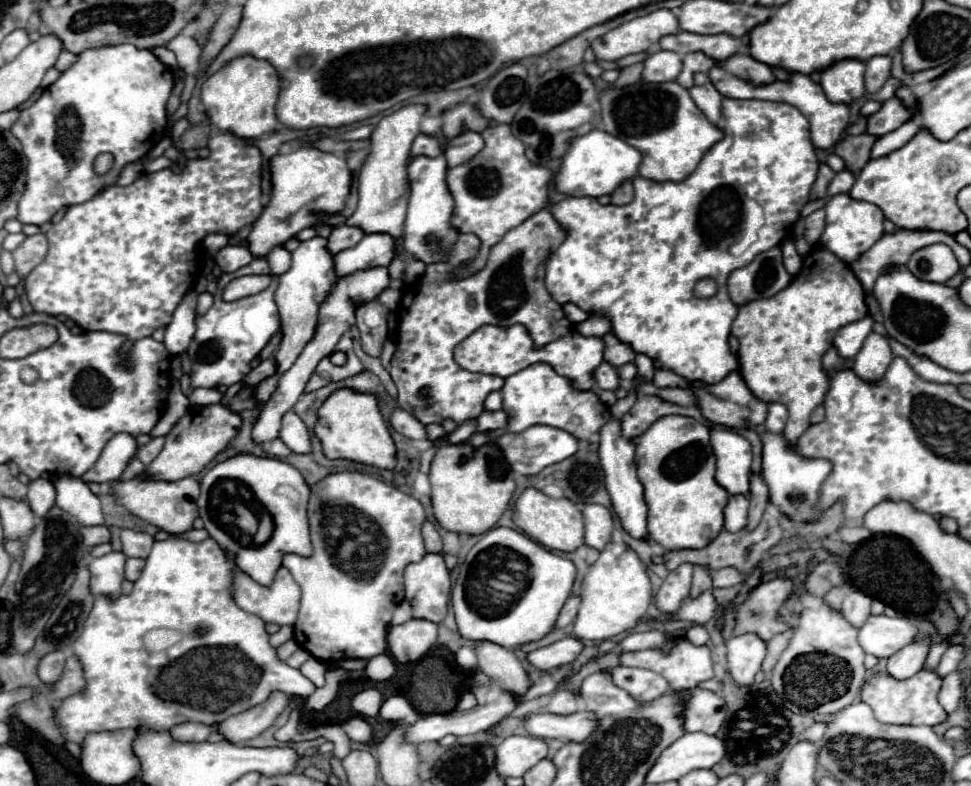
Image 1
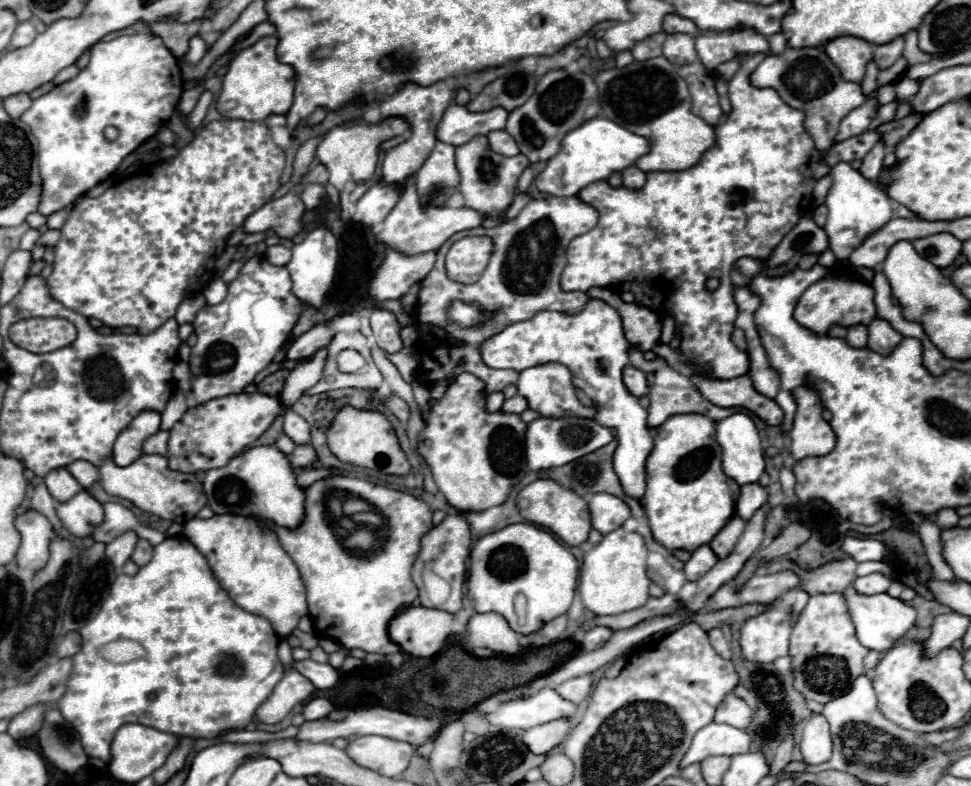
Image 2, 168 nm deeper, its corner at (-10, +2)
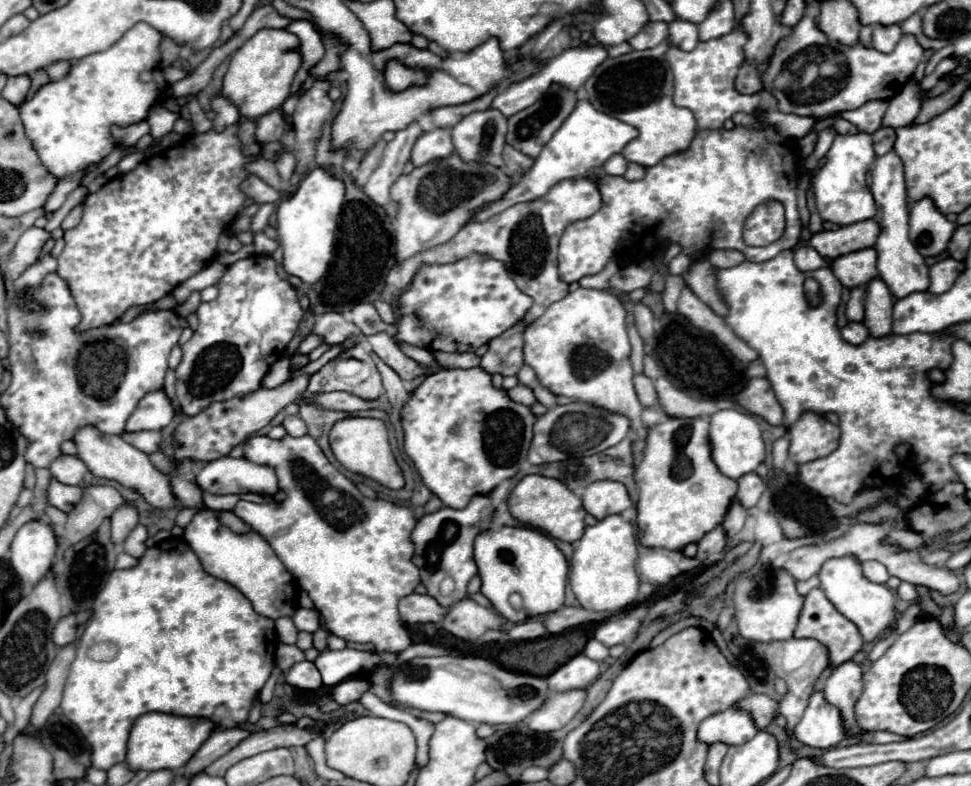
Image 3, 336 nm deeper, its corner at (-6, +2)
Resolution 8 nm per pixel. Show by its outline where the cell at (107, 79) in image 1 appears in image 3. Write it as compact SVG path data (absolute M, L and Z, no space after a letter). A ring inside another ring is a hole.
M145 22L135 24L109 50L89 54L89 56L73 62L71 70L65 78L47 82L45 86L39 88L39 92L29 102L19 106L19 114L25 124L27 136L31 138L41 162L59 180L93 162L101 162L105 156L109 156L115 148L109 128L113 124L127 126L127 124L145 120L151 106L161 100L161 92L165 90L167 82L159 68L159 42L161 42L161 34L155 28L151 28ZM141 74L151 74L151 80L147 80L147 82L141 80Z

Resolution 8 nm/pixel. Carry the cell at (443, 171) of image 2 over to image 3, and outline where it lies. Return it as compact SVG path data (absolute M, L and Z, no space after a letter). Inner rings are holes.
M437 128L431 132L423 132L417 142L415 148L411 152L411 162L415 166L421 166L429 160L437 160L437 158L445 158L453 154L453 142L451 142L451 132L447 128Z

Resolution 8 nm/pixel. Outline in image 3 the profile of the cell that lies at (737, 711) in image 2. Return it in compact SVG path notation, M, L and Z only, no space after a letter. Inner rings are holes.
M749 694L747 698L743 698L739 702L739 706L751 712L757 728L761 728L761 730L767 728L775 720L775 716L779 714L777 712L779 702L773 700L773 698L769 698L769 696L765 696L765 694Z

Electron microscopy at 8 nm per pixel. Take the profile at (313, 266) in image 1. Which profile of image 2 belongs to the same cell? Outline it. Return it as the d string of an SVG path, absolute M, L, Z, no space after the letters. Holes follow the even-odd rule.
M323 226L309 232L303 238L303 242L297 242L293 246L293 258L287 264L287 270L289 270L291 280L293 280L293 294L305 306L321 308L321 304L325 302L325 292L329 292L329 288L333 288L333 276L337 270L337 256L339 256L337 238L329 230L325 230Z

